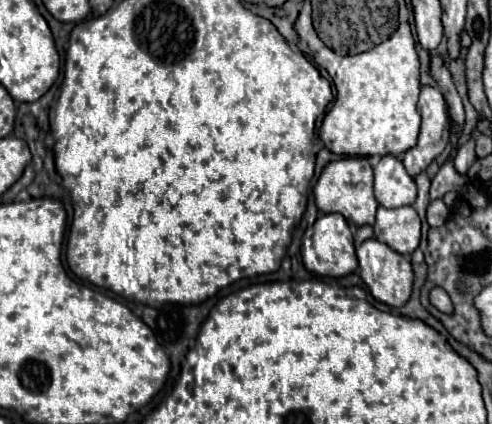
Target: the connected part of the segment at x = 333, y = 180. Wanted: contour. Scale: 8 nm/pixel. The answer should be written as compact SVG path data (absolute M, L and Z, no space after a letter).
M343 157L327 163L317 185L313 187L315 203L323 213L341 213L349 225L373 225L377 201L373 197L373 169L365 157Z

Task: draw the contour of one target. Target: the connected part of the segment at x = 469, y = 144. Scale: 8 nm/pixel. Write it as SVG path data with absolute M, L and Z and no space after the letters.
M471 138L463 145L459 145L459 149L457 149L457 155L455 155L455 159L453 159L453 167L455 167L455 171L459 173L459 175L467 175L467 171L469 171L469 167L475 163L475 141Z

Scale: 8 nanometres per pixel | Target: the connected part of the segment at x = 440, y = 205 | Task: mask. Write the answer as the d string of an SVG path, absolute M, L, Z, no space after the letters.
M435 199L429 207L427 207L427 223L431 227L441 227L447 219L447 205L443 203L443 199Z

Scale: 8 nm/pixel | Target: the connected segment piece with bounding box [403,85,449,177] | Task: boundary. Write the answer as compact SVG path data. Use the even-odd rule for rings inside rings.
M431 85L421 87L417 109L423 119L419 139L403 157L403 165L411 177L425 171L425 167L441 155L449 143L449 115L443 93Z

